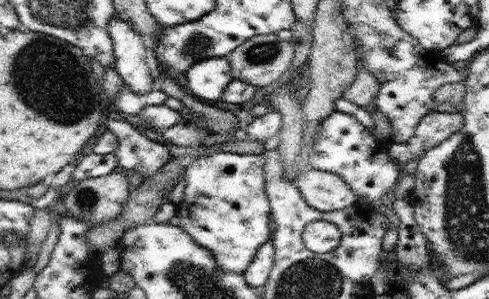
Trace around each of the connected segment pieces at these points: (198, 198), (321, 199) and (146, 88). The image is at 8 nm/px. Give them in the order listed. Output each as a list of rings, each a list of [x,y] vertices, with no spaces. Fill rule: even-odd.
[[[211,152],[184,169],[184,198],[176,205],[179,227],[208,248],[224,272],[243,274],[256,251],[271,238],[271,210],[266,194],[263,154]]]
[[[308,169],[295,180],[304,200],[320,212],[342,210],[356,203],[357,194],[344,178],[320,169]]]
[[[117,14],[108,21],[108,32],[116,58],[114,67],[124,78],[124,84],[137,94],[146,94],[154,89],[159,68],[146,39]]]

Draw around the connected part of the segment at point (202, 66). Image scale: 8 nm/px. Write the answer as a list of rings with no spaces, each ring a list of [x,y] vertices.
[[[227,57],[210,58],[191,65],[186,76],[192,94],[212,102],[219,100],[226,85],[233,79]]]

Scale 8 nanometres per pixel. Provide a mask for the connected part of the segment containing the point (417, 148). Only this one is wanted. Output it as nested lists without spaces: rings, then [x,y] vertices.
[[[433,112],[426,114],[416,126],[414,136],[406,142],[386,142],[388,155],[400,167],[410,161],[420,161],[428,150],[448,140],[464,126],[462,112]]]

